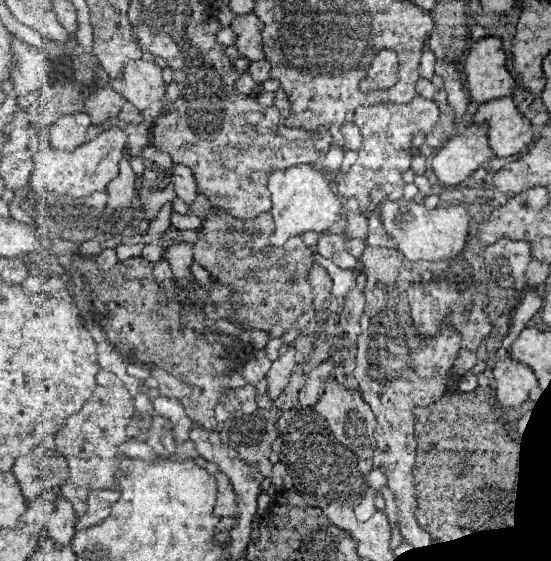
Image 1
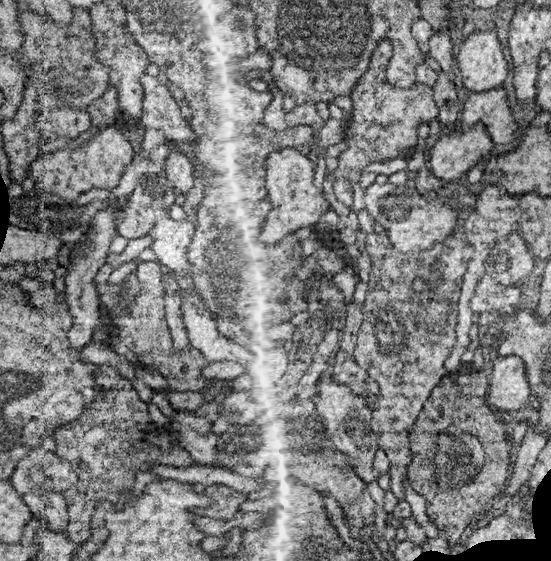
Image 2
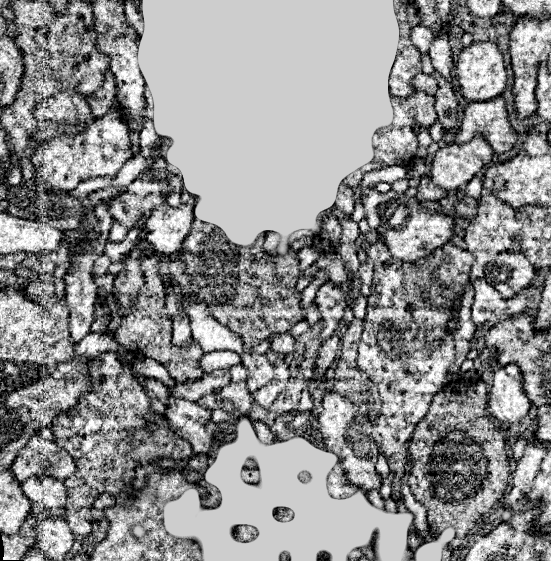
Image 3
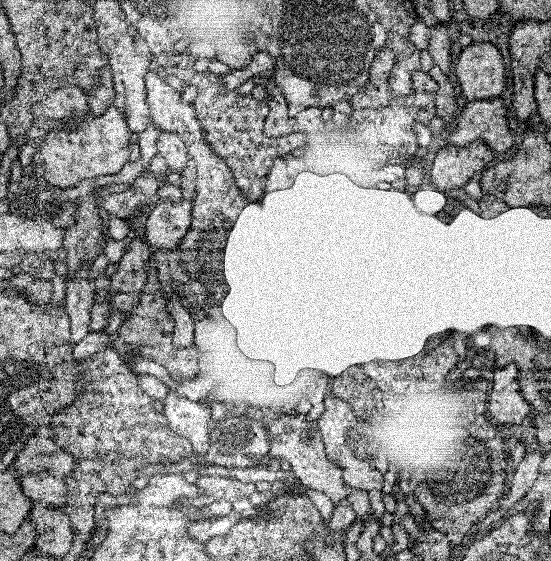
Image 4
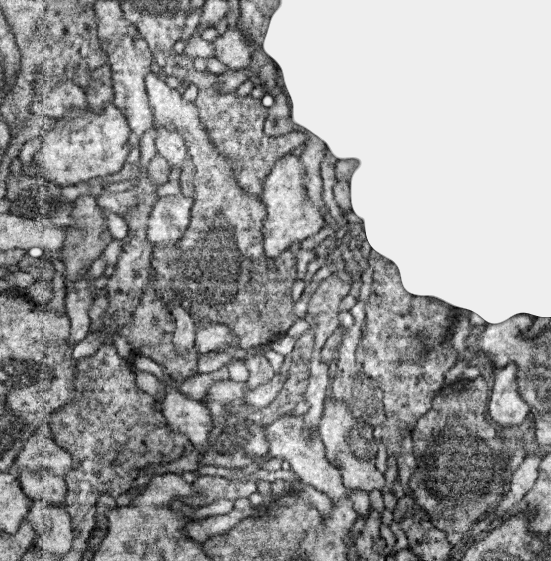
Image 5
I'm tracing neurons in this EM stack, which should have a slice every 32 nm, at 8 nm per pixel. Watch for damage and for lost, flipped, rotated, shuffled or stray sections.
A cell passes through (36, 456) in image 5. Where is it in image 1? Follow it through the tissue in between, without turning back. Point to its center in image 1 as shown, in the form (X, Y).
(45, 470)

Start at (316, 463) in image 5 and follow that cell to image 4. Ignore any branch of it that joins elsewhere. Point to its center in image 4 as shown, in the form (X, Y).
(292, 438)

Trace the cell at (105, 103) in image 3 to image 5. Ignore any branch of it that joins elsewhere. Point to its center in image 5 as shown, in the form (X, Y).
(99, 93)

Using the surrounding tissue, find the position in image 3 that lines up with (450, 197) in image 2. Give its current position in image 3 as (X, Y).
(451, 206)

